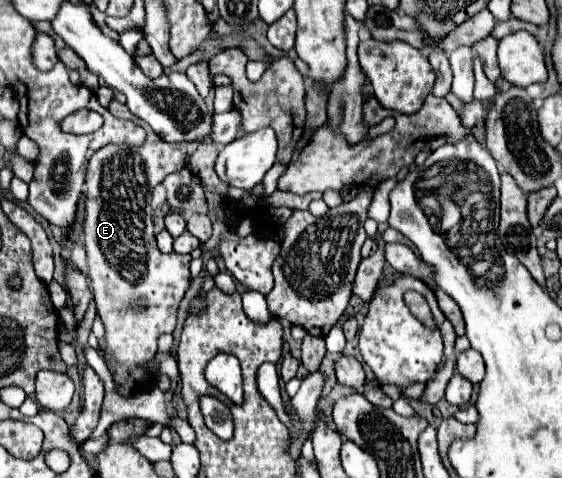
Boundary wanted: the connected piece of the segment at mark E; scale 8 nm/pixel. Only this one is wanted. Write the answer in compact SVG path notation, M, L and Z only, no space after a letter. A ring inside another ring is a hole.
M115 98L109 104L109 112L133 120L147 132L147 140L141 148L99 148L89 160L85 178L85 248L97 312L105 326L107 350L103 352L103 358L113 374L115 386L121 388L131 374L143 374L143 378L147 378L147 372L141 372L139 368L155 356L159 336L175 330L179 304L191 284L191 256L175 252L161 254L155 244L151 218L153 188L167 174L187 166L189 144L169 144L161 140L147 128L147 124L143 124L143 120L131 116L129 108ZM135 302L141 302L141 306L133 308Z

